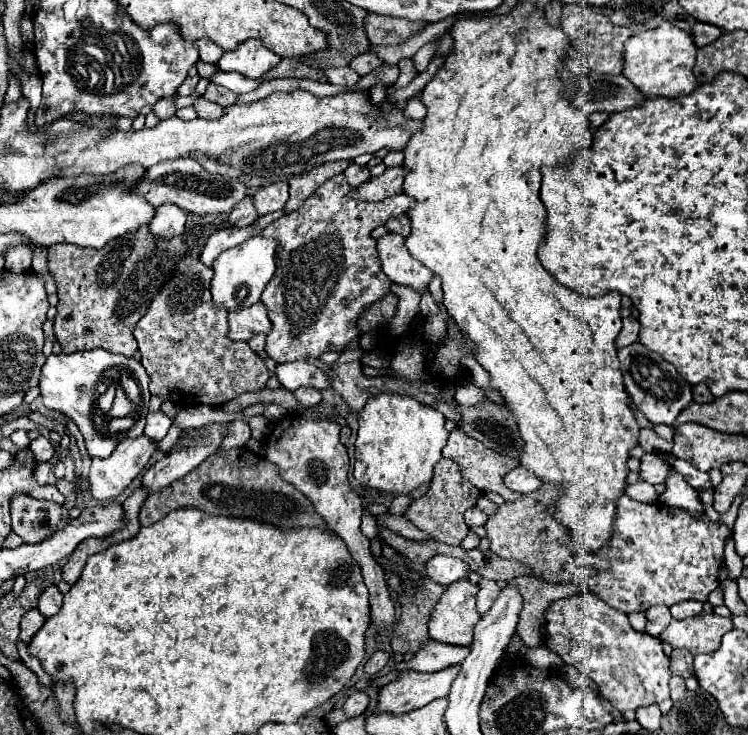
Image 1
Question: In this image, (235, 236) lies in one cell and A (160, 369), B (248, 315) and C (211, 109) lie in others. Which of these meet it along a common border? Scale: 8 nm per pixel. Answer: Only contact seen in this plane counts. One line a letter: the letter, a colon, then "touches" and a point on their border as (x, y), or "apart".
A: touches (202, 261)
B: apart
C: apart

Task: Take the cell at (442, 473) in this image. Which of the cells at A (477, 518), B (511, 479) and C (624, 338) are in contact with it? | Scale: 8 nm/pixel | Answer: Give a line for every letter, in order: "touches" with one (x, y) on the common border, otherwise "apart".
A: touches (464, 518)
B: apart
C: apart

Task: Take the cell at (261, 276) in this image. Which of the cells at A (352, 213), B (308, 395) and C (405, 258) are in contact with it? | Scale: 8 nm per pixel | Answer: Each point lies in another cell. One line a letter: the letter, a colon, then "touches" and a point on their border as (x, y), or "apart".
A: touches (275, 262)
B: apart
C: apart

